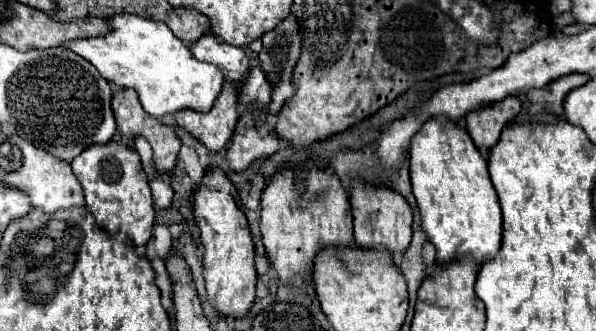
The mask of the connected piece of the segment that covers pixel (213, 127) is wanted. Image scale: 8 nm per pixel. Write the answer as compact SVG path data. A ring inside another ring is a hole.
M226 82L226 90L222 90L218 102L214 102L210 114L190 114L190 110L184 110L182 114L176 114L176 124L202 142L212 154L220 152L230 140L238 120L236 102L238 92L232 82Z

